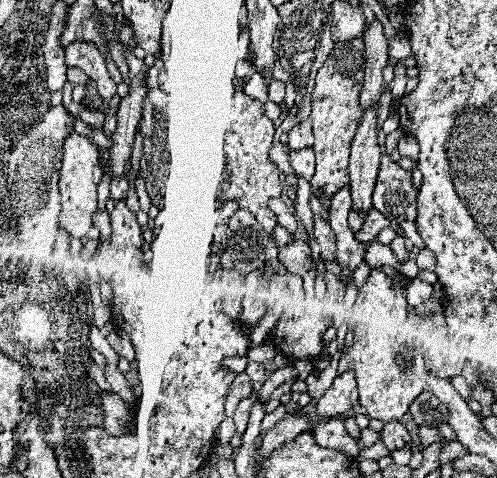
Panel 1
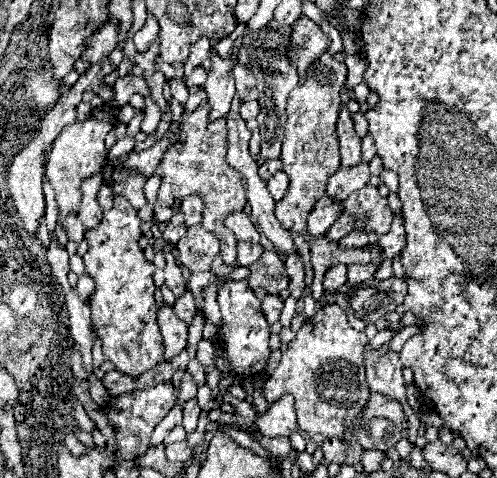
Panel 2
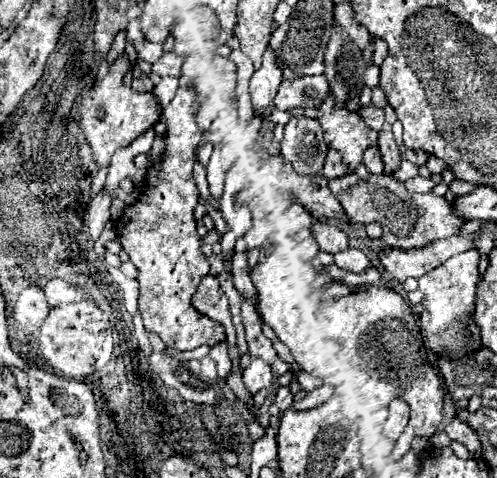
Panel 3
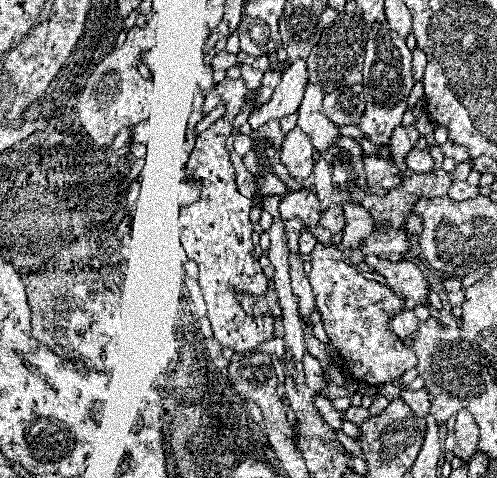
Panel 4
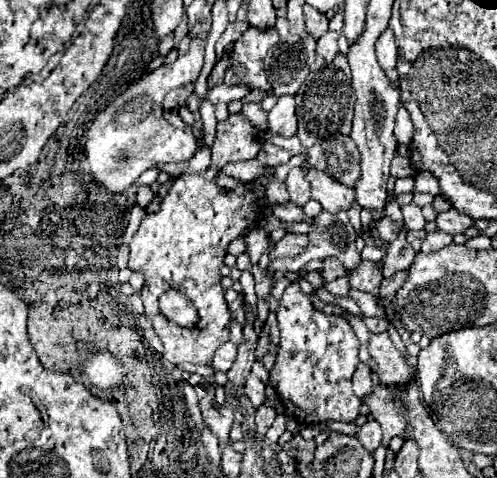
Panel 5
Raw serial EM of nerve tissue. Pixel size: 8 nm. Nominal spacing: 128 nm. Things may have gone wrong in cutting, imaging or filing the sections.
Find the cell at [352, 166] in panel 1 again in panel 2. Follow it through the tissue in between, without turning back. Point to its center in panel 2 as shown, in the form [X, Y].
[348, 181]

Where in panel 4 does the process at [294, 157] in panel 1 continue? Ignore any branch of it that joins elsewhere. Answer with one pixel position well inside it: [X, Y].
[382, 173]

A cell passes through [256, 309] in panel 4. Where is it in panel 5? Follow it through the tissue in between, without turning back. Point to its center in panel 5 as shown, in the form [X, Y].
[174, 305]

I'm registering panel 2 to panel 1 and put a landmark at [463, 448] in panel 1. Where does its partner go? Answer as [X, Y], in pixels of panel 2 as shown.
[394, 465]

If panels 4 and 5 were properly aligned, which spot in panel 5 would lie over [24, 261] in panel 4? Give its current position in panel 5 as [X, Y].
[31, 292]

